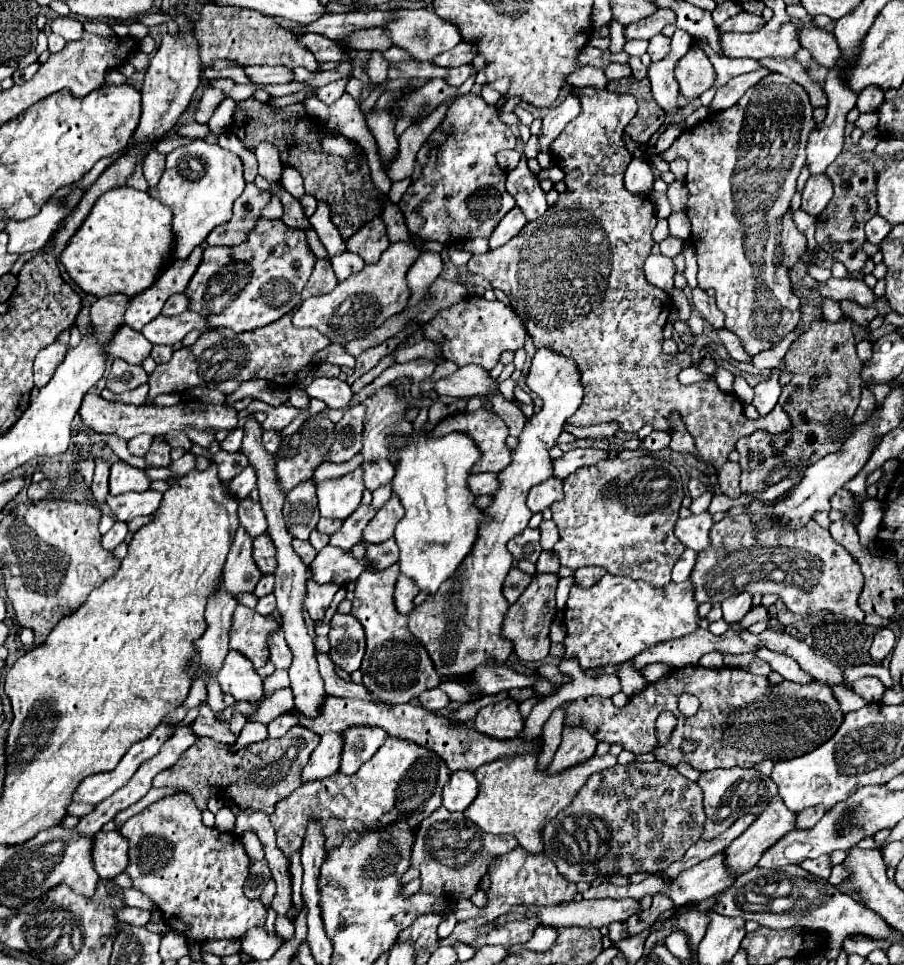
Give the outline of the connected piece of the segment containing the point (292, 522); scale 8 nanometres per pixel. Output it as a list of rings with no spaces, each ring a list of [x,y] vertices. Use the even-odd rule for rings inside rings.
[[[311,479],[299,483],[295,489],[291,489],[291,493],[287,493],[283,515],[287,529],[295,539],[309,539],[309,533],[319,521],[317,487]]]

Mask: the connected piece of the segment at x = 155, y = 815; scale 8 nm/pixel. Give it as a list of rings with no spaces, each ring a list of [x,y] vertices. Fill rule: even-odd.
[[[175,793],[159,799],[141,813],[133,815],[123,827],[121,835],[129,841],[129,865],[127,875],[133,881],[133,889],[143,891],[163,913],[163,921],[179,935],[191,941],[241,939],[249,929],[263,927],[267,909],[261,901],[251,901],[243,895],[243,883],[249,875],[249,857],[245,845],[235,833],[221,833],[215,827],[201,823],[201,811],[187,793]]]

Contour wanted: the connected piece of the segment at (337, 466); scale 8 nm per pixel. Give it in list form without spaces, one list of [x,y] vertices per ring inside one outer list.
[[[355,455],[355,457],[353,457],[351,461],[347,461],[347,463],[323,463],[323,465],[319,465],[319,469],[315,469],[313,481],[319,483],[319,481],[325,481],[325,479],[343,477],[343,475],[355,471],[361,463],[363,463],[363,457],[361,457],[361,455]]]

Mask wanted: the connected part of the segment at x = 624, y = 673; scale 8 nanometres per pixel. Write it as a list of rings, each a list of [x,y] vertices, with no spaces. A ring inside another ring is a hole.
[[[633,661],[621,663],[619,669],[617,669],[617,677],[621,681],[621,691],[627,697],[631,697],[633,693],[639,693],[648,685],[646,679],[633,667]]]

